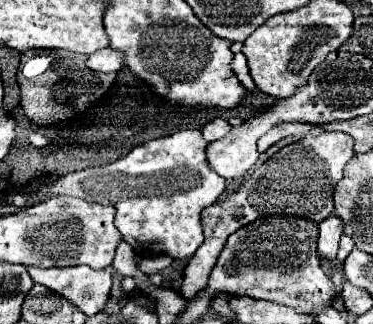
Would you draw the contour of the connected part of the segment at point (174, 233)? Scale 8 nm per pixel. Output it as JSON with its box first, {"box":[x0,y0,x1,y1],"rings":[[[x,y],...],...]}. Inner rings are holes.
{"box":[37,129,223,259],"rings":[[[183,129],[175,133],[147,141],[145,145],[139,145],[137,149],[129,151],[123,159],[115,163],[107,163],[101,167],[89,167],[85,171],[67,173],[61,177],[55,185],[47,185],[45,189],[39,189],[37,201],[51,199],[53,195],[71,195],[81,197],[85,201],[97,201],[101,205],[113,205],[117,209],[117,229],[121,231],[123,239],[135,249],[135,253],[150,256],[150,247],[159,247],[159,253],[169,255],[173,259],[187,259],[191,257],[197,247],[203,243],[203,229],[199,223],[199,215],[207,205],[213,205],[219,195],[223,193],[223,177],[217,175],[205,156],[208,143],[199,129]]]}

